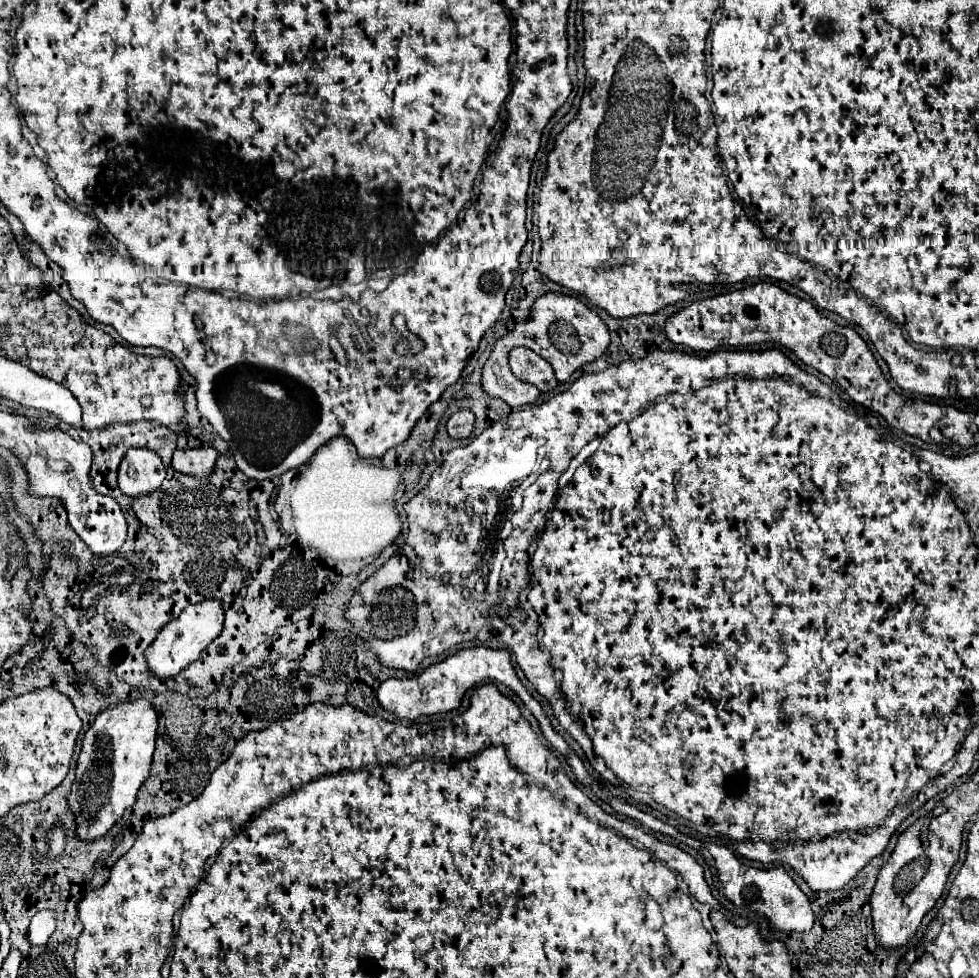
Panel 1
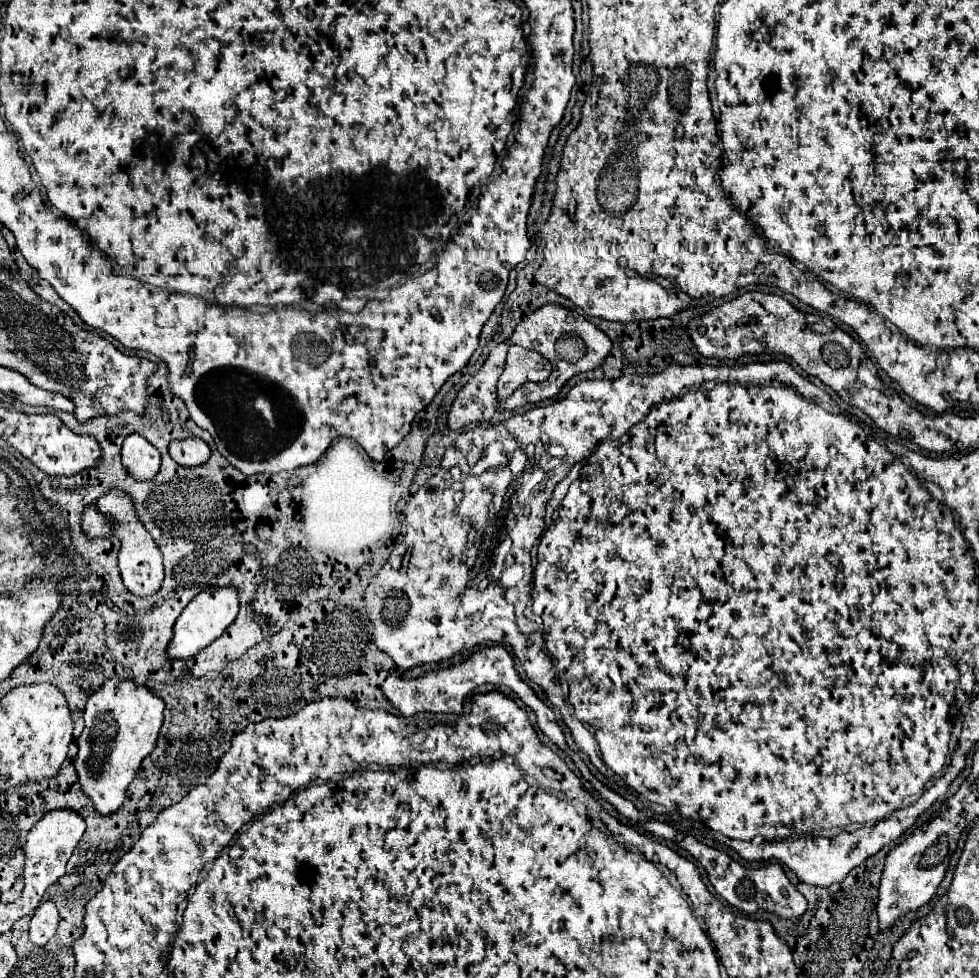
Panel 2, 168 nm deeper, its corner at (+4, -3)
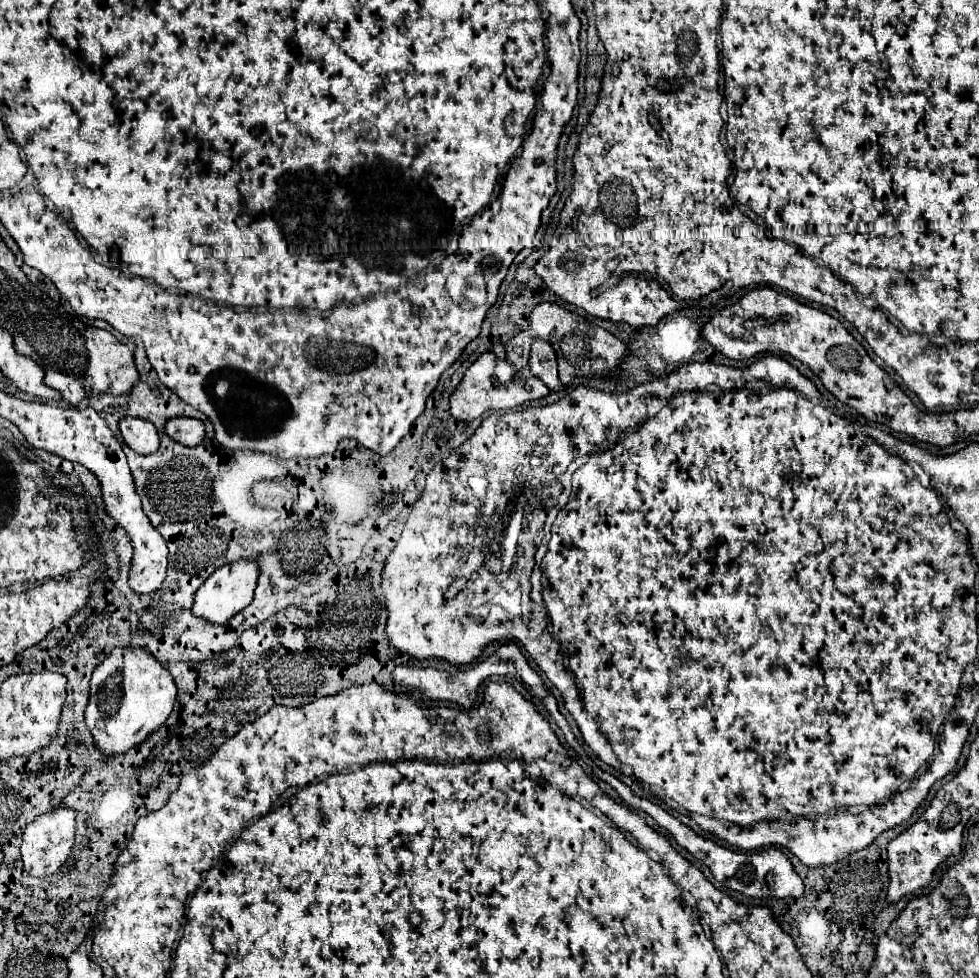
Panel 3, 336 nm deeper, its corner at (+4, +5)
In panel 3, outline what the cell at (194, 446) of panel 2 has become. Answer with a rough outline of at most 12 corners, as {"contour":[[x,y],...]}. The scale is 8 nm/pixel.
{"contour":[[186,416],[170,418],[164,430],[184,446],[204,440],[204,424]]}

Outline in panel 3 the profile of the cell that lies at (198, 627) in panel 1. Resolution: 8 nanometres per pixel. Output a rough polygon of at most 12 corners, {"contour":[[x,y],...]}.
{"contour":[[254,560],[218,568],[196,592],[194,616],[224,624],[260,576]]}

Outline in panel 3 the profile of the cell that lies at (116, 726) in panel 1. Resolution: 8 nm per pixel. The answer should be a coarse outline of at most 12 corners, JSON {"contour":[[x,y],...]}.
{"contour":[[140,646],[94,670],[86,724],[124,754],[166,722],[176,684]]}

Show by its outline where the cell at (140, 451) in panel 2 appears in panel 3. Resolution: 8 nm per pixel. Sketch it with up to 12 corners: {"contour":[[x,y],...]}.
{"contour":[[124,416],[118,428],[138,454],[160,446],[158,430],[142,418]]}

